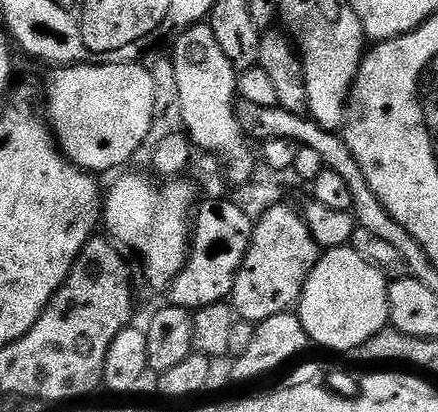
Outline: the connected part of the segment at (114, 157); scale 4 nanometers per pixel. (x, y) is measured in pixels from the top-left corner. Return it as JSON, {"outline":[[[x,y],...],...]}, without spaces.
{"outline":[[[134,61],[132,63],[95,63],[92,65],[65,65],[60,68],[59,74],[61,76],[61,93],[59,96],[59,101],[54,102],[52,104],[53,107],[53,123],[51,119],[51,130],[57,140],[57,146],[61,152],[61,154],[66,155],[68,159],[73,162],[73,164],[79,168],[81,168],[82,171],[88,171],[90,173],[98,173],[97,171],[113,171],[116,172],[118,169],[116,167],[121,167],[124,165],[125,162],[128,161],[129,158],[132,157],[133,154],[136,153],[137,150],[140,149],[141,146],[145,143],[145,138],[149,135],[149,130],[153,127],[153,110],[157,107],[157,83],[155,80],[153,80],[153,75],[151,72],[148,71],[145,67],[140,67],[142,64],[140,62]]]}

